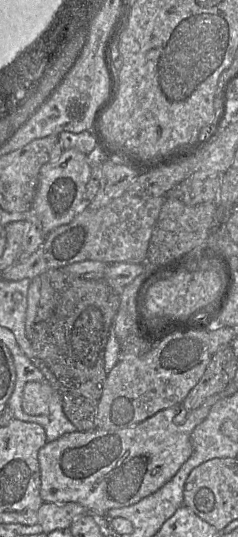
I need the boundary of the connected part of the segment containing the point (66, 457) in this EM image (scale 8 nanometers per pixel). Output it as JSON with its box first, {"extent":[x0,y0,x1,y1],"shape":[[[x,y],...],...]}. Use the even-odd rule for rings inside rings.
{"extent":[38,395,221,519],"shape":[[[213,395],[208,398],[201,406],[193,410],[186,410],[181,404],[174,405],[170,408],[161,410],[154,414],[153,416],[147,418],[141,423],[128,428],[122,428],[115,431],[106,431],[94,429],[91,431],[75,431],[72,433],[66,433],[52,442],[46,443],[38,453],[38,463],[40,469],[40,496],[43,502],[53,502],[53,503],[67,503],[75,502],[82,505],[88,513],[98,517],[99,519],[103,517],[107,511],[113,508],[121,508],[132,505],[142,498],[150,495],[151,493],[158,490],[166,482],[168,482],[179,470],[182,464],[191,456],[193,451],[193,446],[191,442],[191,434],[194,428],[200,424],[208,415],[211,407],[221,398],[219,395]],[[180,410],[186,410],[187,414],[185,420],[181,424],[176,424],[174,422],[175,416]]]}

